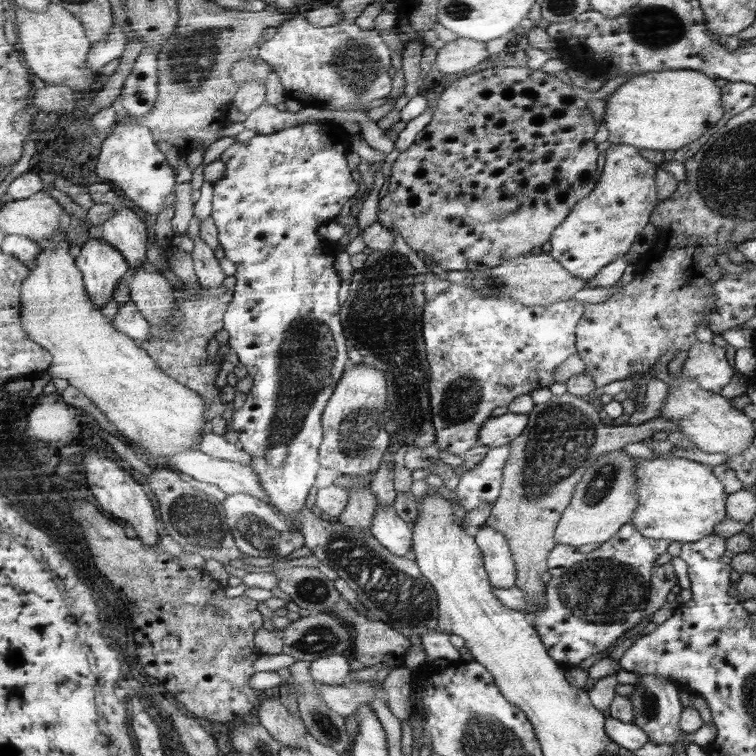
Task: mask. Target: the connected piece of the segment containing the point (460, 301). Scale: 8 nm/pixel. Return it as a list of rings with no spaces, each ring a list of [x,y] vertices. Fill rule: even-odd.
[[[451,283],[436,298],[427,300],[424,341],[432,378],[429,382],[430,401],[439,450],[461,456],[480,443],[482,425],[489,420],[494,408],[554,384],[557,369],[577,353],[576,330],[586,305],[572,298],[547,306],[526,306],[513,298],[482,296],[474,287],[456,283]]]

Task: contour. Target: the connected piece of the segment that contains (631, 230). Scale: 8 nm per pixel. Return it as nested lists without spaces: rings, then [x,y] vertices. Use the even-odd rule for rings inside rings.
[[[613,144],[605,150],[606,161],[596,188],[578,201],[572,212],[550,237],[550,255],[578,278],[594,278],[604,266],[628,254],[638,234],[652,221],[650,214],[658,204],[652,178],[652,162],[634,152],[634,146]],[[634,168],[638,174],[634,174]]]

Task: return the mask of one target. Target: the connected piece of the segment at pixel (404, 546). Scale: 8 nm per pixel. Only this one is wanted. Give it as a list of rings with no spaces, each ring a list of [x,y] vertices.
[[[377,504],[371,534],[385,546],[392,554],[413,558],[411,546],[413,538],[412,526],[404,522],[397,514],[394,506],[380,506]]]

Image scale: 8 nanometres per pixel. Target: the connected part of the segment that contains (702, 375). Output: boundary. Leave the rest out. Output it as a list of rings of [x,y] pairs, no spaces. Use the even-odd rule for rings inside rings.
[[[697,341],[687,351],[681,374],[696,378],[700,386],[718,394],[734,374],[734,368],[726,359],[726,350],[712,343]]]

